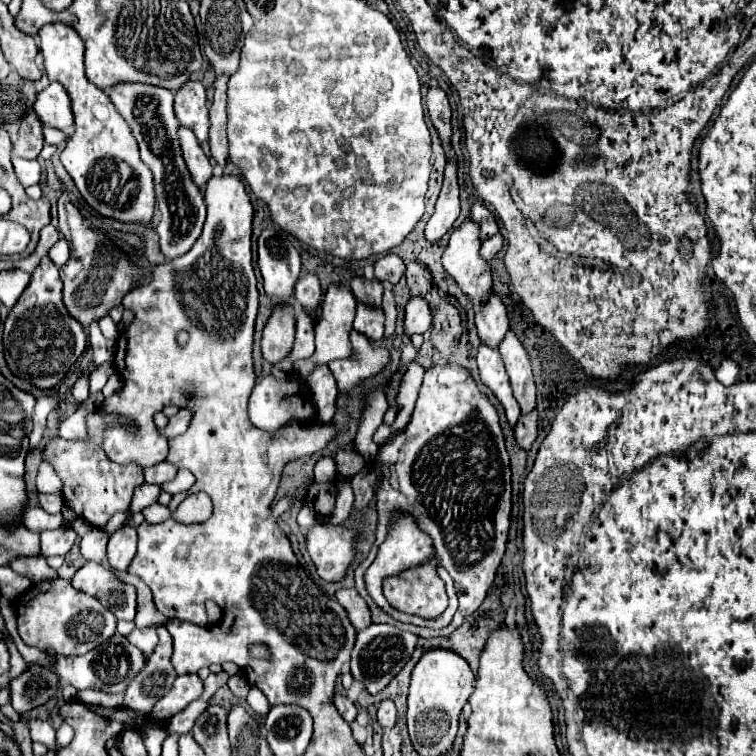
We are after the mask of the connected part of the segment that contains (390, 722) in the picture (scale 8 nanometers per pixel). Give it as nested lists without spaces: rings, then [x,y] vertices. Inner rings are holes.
[[[389,699],[381,701],[381,705],[377,709],[377,719],[379,719],[381,727],[393,727],[395,725],[395,721],[397,721],[397,709],[395,709],[395,705]]]

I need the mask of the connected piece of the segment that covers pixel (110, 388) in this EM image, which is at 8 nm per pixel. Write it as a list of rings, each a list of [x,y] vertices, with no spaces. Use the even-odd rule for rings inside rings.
[[[113,373],[113,375],[109,377],[109,381],[107,381],[107,385],[103,387],[103,395],[109,397],[109,395],[113,395],[115,391],[119,391],[121,387],[123,387],[123,379],[119,377],[119,373]]]

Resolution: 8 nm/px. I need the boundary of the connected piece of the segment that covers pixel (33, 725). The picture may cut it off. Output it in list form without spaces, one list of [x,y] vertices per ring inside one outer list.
[[[27,719],[27,727],[33,741],[45,743],[49,749],[55,749],[55,729],[43,719]]]

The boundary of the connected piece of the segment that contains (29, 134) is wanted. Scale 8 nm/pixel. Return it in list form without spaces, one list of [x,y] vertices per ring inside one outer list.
[[[31,111],[19,127],[19,139],[13,147],[13,153],[23,157],[23,159],[37,159],[43,145],[45,145],[45,141],[43,141],[43,123],[35,115],[35,111]]]

